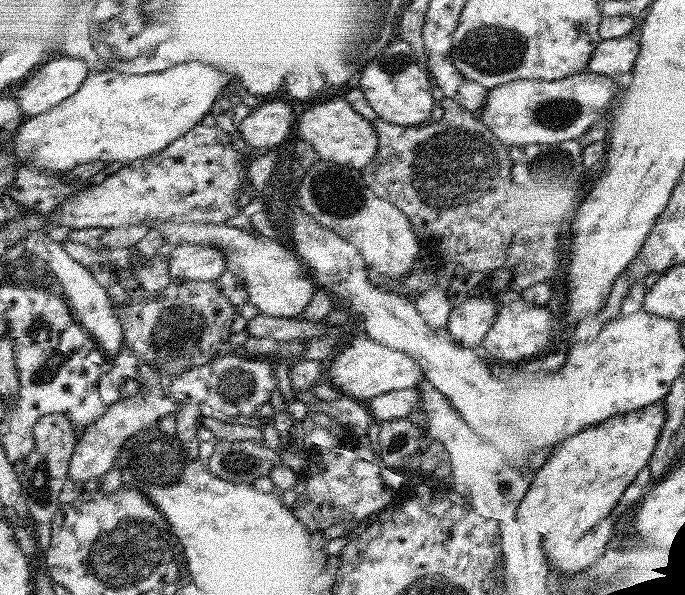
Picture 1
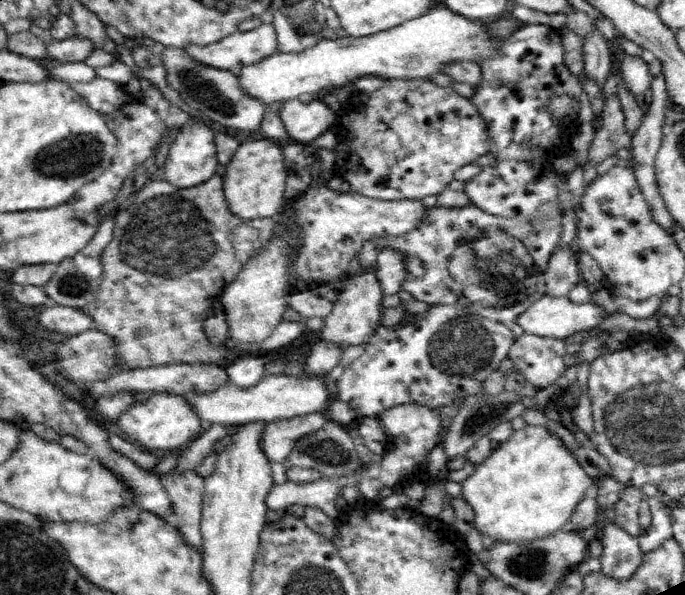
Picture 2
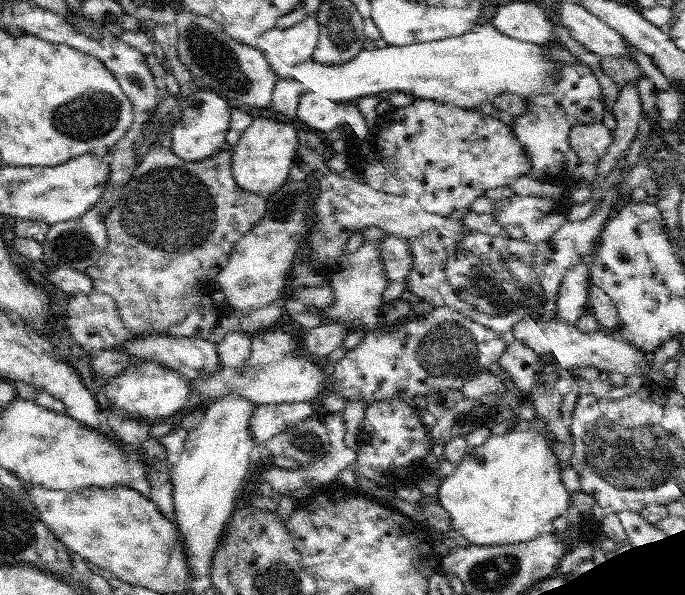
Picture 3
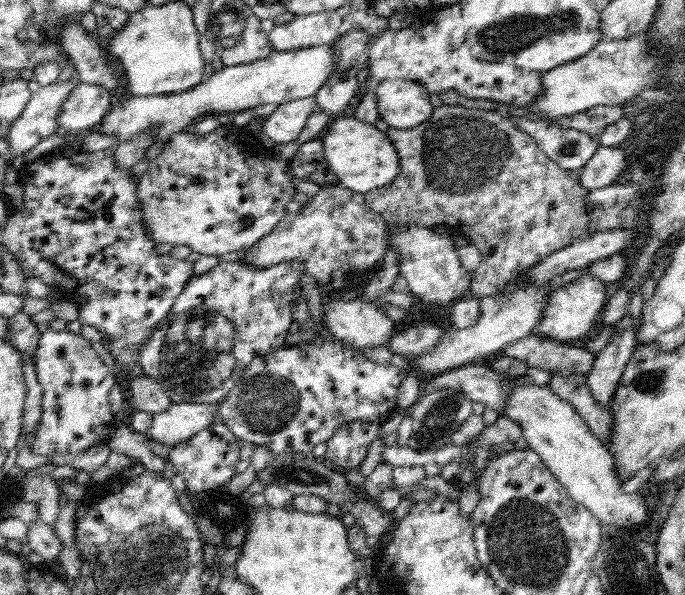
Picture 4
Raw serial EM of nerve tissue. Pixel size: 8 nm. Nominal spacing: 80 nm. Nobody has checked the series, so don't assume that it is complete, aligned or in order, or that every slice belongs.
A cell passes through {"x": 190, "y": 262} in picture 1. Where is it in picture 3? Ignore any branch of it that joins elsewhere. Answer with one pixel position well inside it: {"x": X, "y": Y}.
{"x": 343, "y": 207}

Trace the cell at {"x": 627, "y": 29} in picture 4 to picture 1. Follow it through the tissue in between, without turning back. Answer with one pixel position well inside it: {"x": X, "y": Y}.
{"x": 614, "y": 57}

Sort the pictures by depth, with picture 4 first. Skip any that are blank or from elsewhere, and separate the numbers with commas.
4, 2, 3, 1

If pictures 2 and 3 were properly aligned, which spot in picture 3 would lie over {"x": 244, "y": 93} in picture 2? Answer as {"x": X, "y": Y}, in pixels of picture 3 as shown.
{"x": 259, "y": 75}

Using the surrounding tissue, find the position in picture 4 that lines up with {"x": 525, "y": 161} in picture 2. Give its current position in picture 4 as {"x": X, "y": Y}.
{"x": 114, "y": 276}

